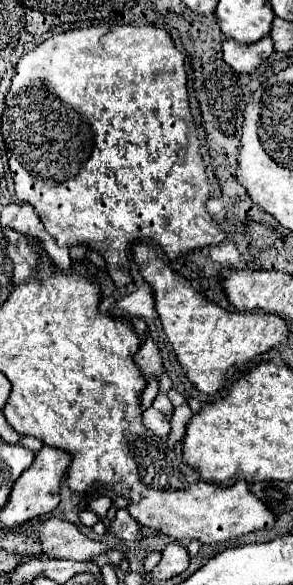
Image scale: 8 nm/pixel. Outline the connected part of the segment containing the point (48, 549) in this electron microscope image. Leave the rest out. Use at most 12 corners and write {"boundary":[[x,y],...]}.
{"boundary":[[49,519],[29,527],[47,555],[89,561],[109,551],[77,525]]}

